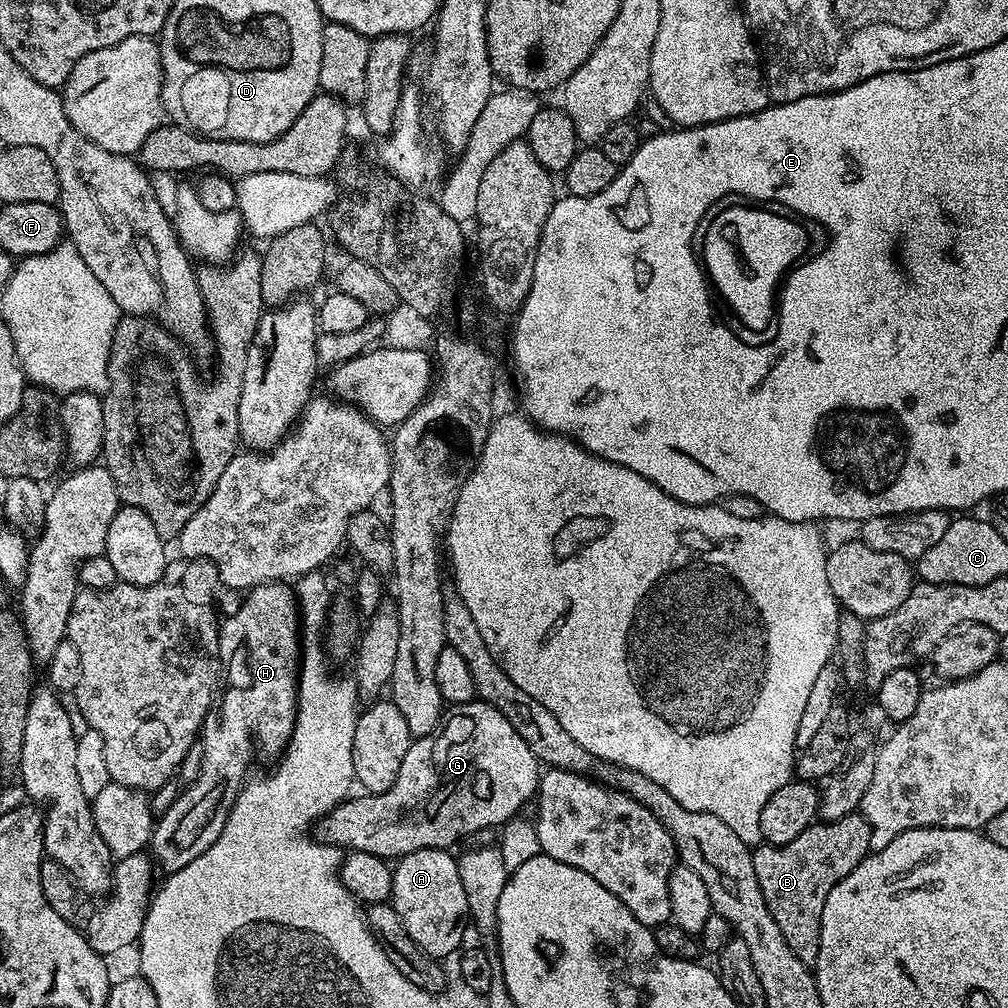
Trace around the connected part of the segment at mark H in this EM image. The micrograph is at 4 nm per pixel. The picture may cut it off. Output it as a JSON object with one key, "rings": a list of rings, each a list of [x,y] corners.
{"rings":[[[273,582],[271,584],[258,584],[244,596],[244,605],[238,610],[238,614],[227,617],[220,624],[220,667],[222,669],[223,685],[222,691],[219,693],[218,699],[213,703],[212,709],[206,714],[202,735],[199,737],[198,743],[202,746],[202,770],[198,770],[198,778],[193,784],[187,785],[183,790],[184,793],[165,810],[159,813],[158,819],[152,825],[152,839],[150,841],[150,855],[157,865],[160,864],[165,868],[165,873],[171,874],[182,870],[182,866],[186,866],[190,862],[194,862],[194,858],[198,858],[198,854],[202,854],[206,850],[210,850],[210,846],[214,846],[214,842],[218,842],[218,834],[222,834],[222,830],[226,826],[226,818],[230,814],[230,810],[234,806],[236,796],[246,783],[246,777],[249,775],[248,763],[252,760],[252,755],[256,752],[256,740],[264,748],[283,749],[287,745],[288,740],[292,737],[292,726],[296,723],[296,693],[298,691],[298,665],[302,660],[302,621],[300,619],[300,610],[295,591],[287,583]]]}

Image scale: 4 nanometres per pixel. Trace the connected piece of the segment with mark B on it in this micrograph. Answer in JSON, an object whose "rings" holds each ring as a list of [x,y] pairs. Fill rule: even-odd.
{"rings":[[[859,811],[846,814],[837,820],[814,822],[794,842],[785,844],[761,843],[752,853],[754,862],[754,874],[758,874],[758,886],[762,890],[762,898],[766,898],[766,906],[770,914],[774,914],[774,922],[778,922],[778,930],[782,930],[782,938],[786,938],[790,950],[802,958],[806,965],[815,965],[818,958],[818,946],[820,945],[820,927],[822,926],[822,906],[826,906],[826,894],[850,870],[854,870],[872,852],[870,846],[870,822],[861,816]]]}

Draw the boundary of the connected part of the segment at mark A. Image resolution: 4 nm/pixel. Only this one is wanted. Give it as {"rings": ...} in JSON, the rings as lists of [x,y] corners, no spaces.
{"rings":[[[442,848],[414,850],[397,859],[392,868],[390,903],[402,918],[402,925],[406,926],[410,938],[420,951],[431,957],[448,956],[465,943],[464,923],[466,926],[470,919],[458,870],[457,857]]]}

